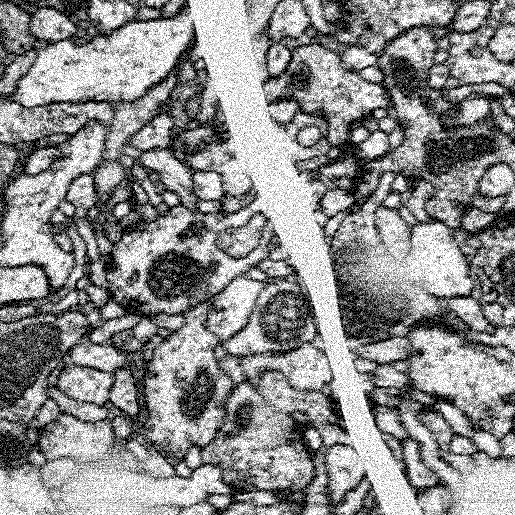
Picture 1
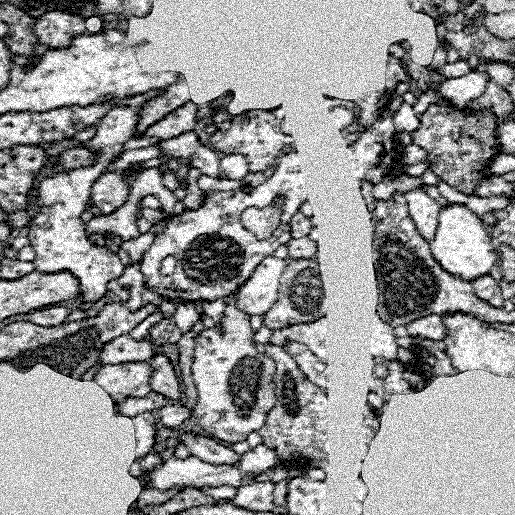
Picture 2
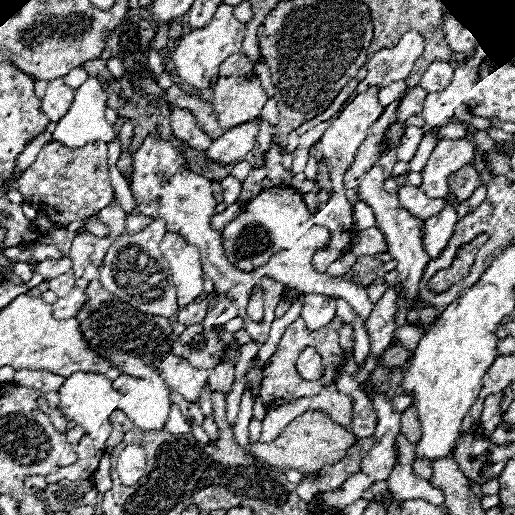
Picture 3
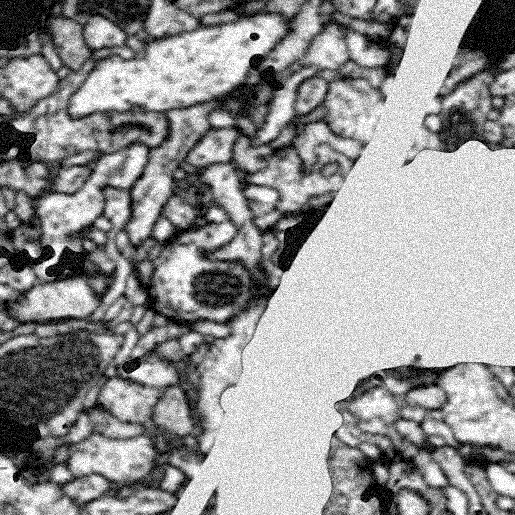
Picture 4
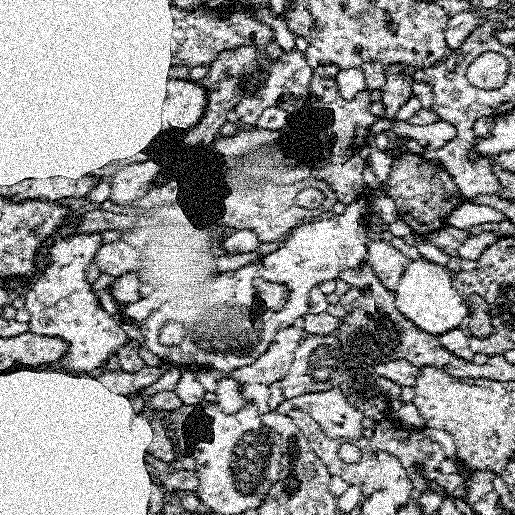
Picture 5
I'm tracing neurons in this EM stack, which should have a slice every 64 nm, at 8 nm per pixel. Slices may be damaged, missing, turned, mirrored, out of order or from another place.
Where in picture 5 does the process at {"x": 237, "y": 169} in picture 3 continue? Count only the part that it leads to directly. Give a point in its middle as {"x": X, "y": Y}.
{"x": 166, "y": 401}

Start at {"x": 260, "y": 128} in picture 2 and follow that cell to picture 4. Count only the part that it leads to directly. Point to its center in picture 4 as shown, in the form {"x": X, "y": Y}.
{"x": 285, "y": 173}

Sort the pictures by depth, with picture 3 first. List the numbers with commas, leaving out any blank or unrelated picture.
3, 4, 1, 2, 5

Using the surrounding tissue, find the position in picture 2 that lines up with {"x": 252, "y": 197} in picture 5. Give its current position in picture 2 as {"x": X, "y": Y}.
{"x": 241, "y": 126}

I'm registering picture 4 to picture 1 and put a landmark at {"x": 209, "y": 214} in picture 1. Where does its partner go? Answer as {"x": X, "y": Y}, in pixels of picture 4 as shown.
{"x": 259, "y": 231}

